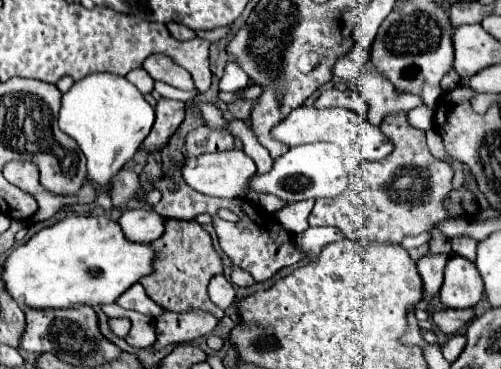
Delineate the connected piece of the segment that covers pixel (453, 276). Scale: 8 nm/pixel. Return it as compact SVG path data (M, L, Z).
M450 256L440 288L440 300L446 308L472 308L484 292L478 268L462 256Z

